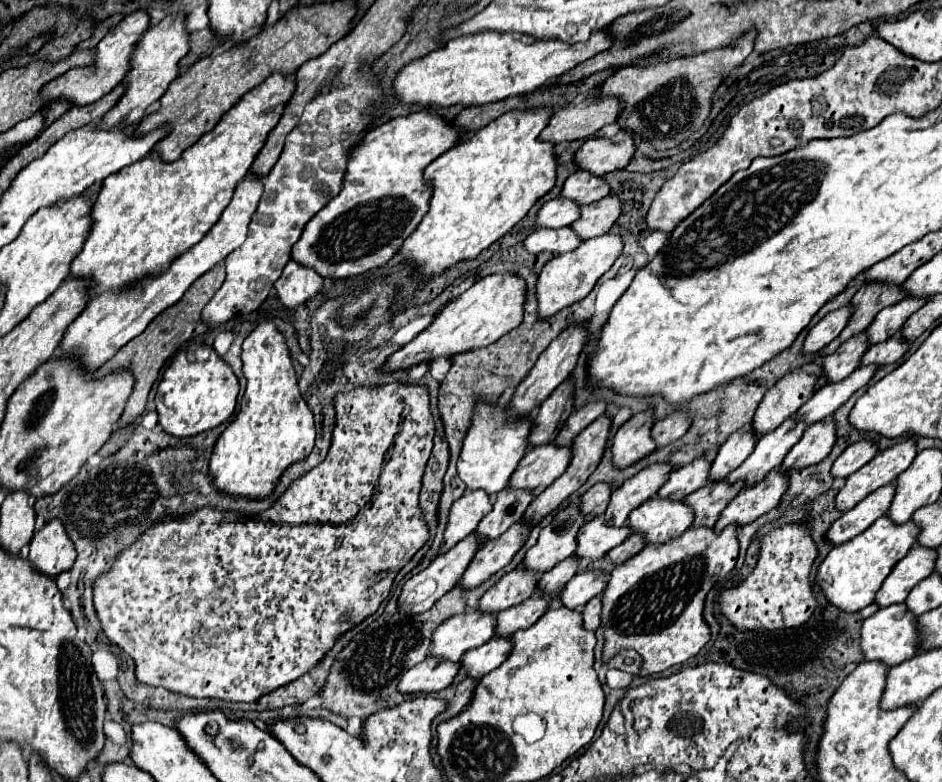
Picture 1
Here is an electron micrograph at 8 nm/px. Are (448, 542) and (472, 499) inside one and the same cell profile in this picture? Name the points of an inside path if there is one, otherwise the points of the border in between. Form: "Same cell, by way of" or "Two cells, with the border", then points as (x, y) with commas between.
Same cell, by way of (464, 518)

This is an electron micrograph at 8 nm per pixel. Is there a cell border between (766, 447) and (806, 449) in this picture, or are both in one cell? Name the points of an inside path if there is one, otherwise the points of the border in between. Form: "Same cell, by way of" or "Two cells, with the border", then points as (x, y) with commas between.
Two cells, with the border (780, 469), (785, 456), (793, 449), (795, 444), (799, 443), (808, 425)

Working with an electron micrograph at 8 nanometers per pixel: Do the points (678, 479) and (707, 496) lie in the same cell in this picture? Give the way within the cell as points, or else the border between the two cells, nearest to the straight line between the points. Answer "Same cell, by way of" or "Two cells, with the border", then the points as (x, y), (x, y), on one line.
Two cells, with the border (685, 499), (687, 496), (689, 496), (689, 494), (695, 492), (695, 490), (700, 490), (701, 488), (703, 488), (703, 486), (706, 486), (710, 481)

